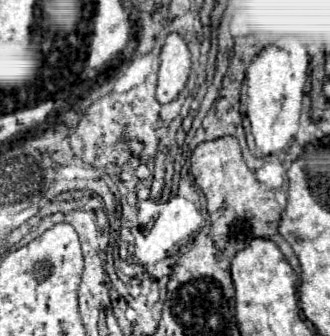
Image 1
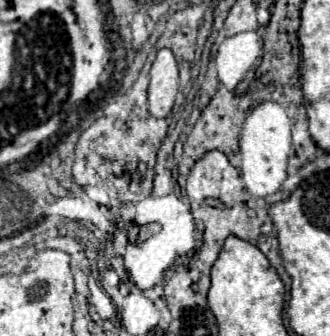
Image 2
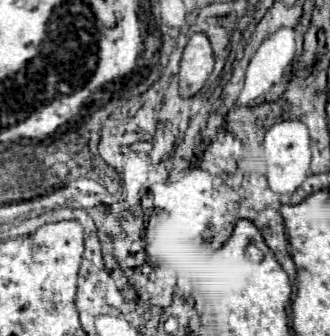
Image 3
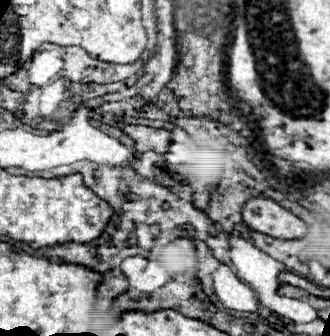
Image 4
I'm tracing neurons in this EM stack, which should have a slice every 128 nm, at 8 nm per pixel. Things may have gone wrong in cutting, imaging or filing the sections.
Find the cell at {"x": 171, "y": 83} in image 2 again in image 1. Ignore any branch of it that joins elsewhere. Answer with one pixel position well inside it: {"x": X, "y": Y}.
{"x": 175, "y": 60}

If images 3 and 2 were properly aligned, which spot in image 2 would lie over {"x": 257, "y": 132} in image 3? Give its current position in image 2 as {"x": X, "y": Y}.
{"x": 239, "y": 139}

